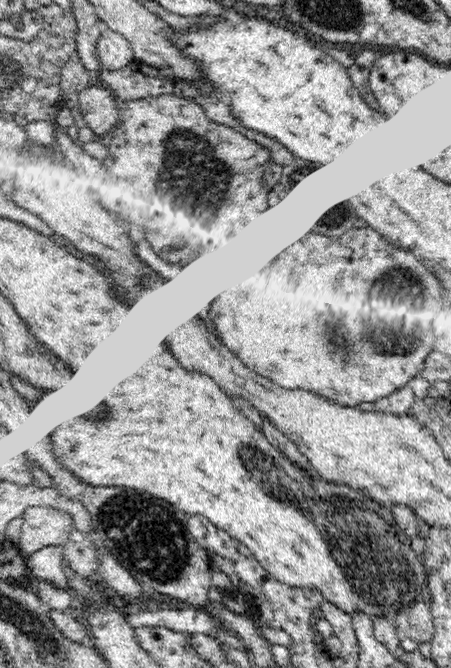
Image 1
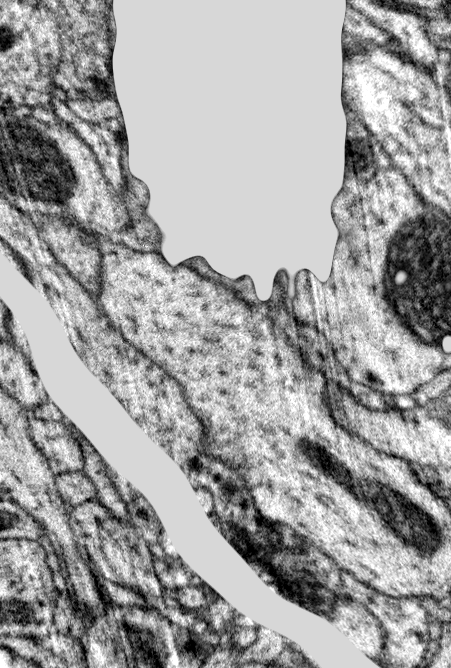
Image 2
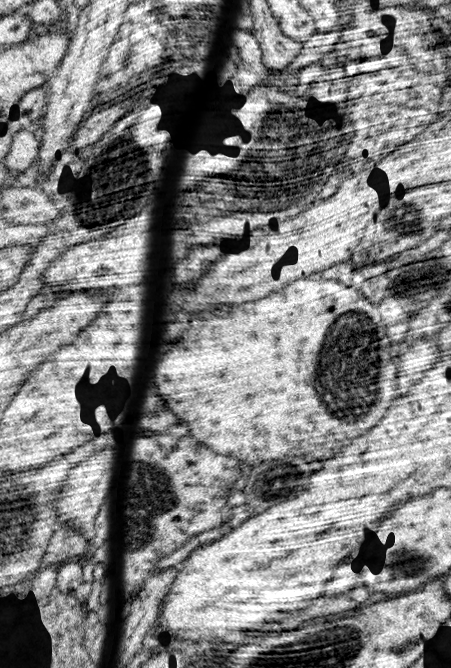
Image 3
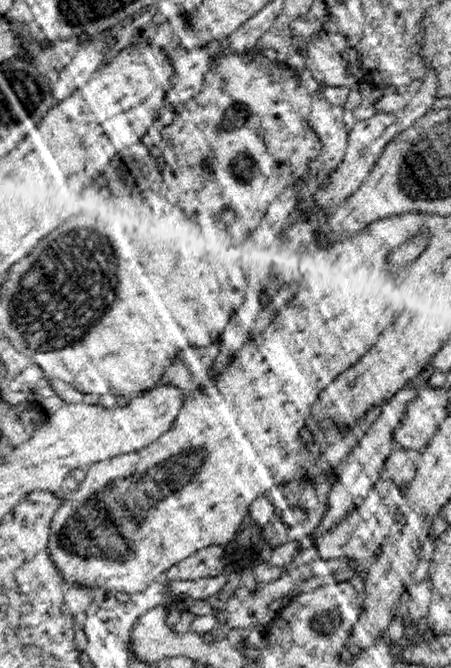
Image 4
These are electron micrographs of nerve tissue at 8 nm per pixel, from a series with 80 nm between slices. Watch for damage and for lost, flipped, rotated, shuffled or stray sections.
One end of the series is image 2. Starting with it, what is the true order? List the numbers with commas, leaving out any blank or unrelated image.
2, 4, 3, 1

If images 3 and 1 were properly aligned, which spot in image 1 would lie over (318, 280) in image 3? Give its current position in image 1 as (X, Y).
(375, 401)

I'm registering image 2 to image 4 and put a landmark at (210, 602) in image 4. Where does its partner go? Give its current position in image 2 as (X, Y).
(274, 575)

